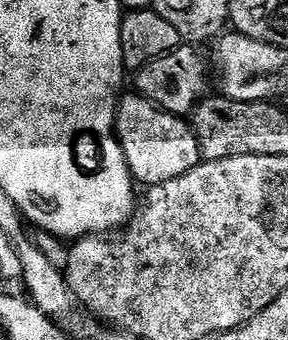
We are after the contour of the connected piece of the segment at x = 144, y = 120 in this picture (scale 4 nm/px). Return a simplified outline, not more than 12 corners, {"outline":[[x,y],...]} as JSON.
{"outline":[[134,90],[114,131],[142,186],[204,159],[193,127]]}

